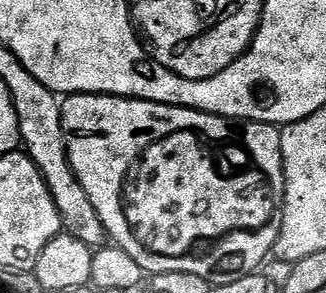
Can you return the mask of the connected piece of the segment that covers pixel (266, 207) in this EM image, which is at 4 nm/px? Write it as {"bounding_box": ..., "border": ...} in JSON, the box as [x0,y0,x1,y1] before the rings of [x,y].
{"bounding_box":[61,93,285,259],"border":[[[103,93],[66,96],[61,113],[68,136],[70,165],[90,196],[99,219],[127,215],[129,235],[123,239],[123,251],[143,247],[161,259],[203,259],[231,237],[257,235],[275,217],[283,217],[280,203],[285,197],[285,172],[278,126],[235,121],[194,109],[135,101],[131,97],[106,97]]]}

